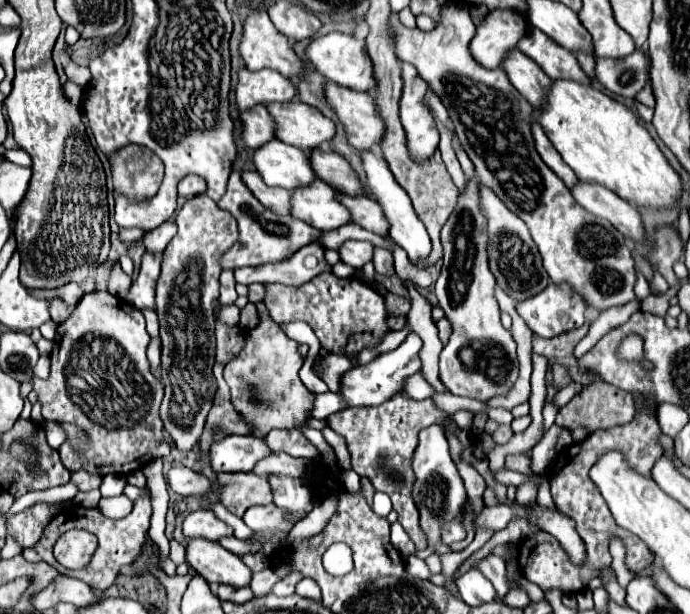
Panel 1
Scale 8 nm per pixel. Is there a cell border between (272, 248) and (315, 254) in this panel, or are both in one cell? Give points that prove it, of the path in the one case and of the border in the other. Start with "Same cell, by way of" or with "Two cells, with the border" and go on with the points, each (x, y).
Two cells, with the border (234, 270), (241, 267), (284, 262), (294, 252), (304, 248), (305, 245), (316, 244)

